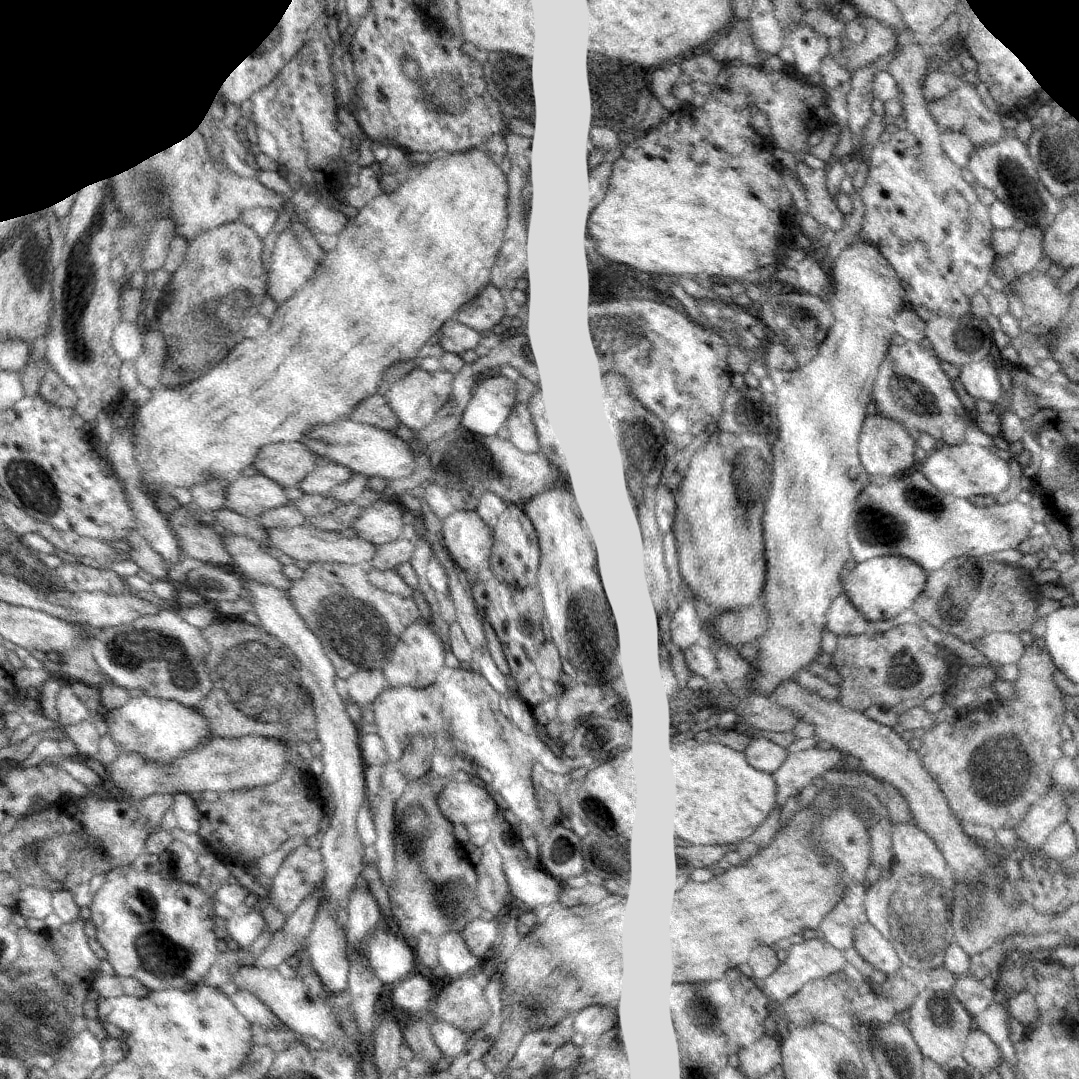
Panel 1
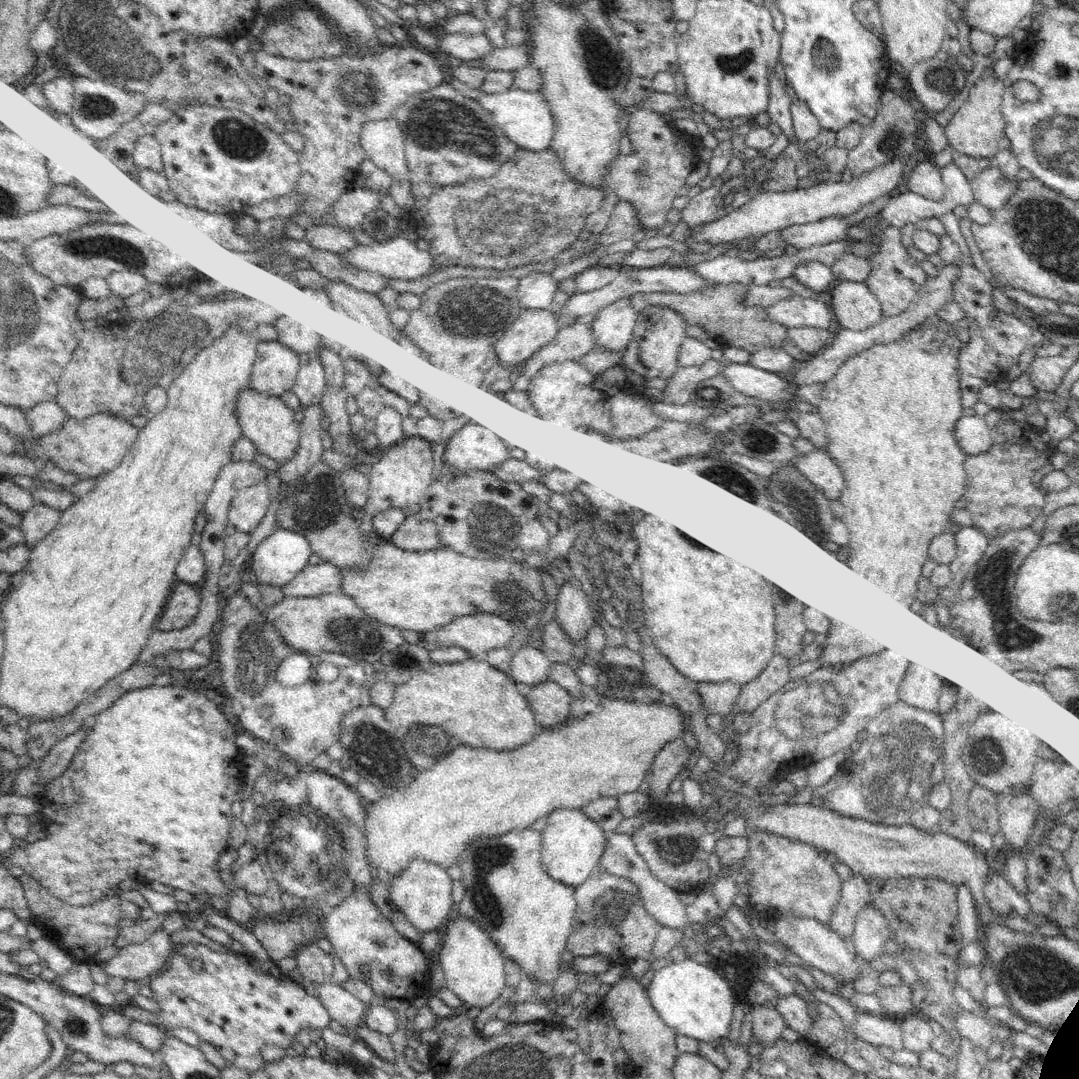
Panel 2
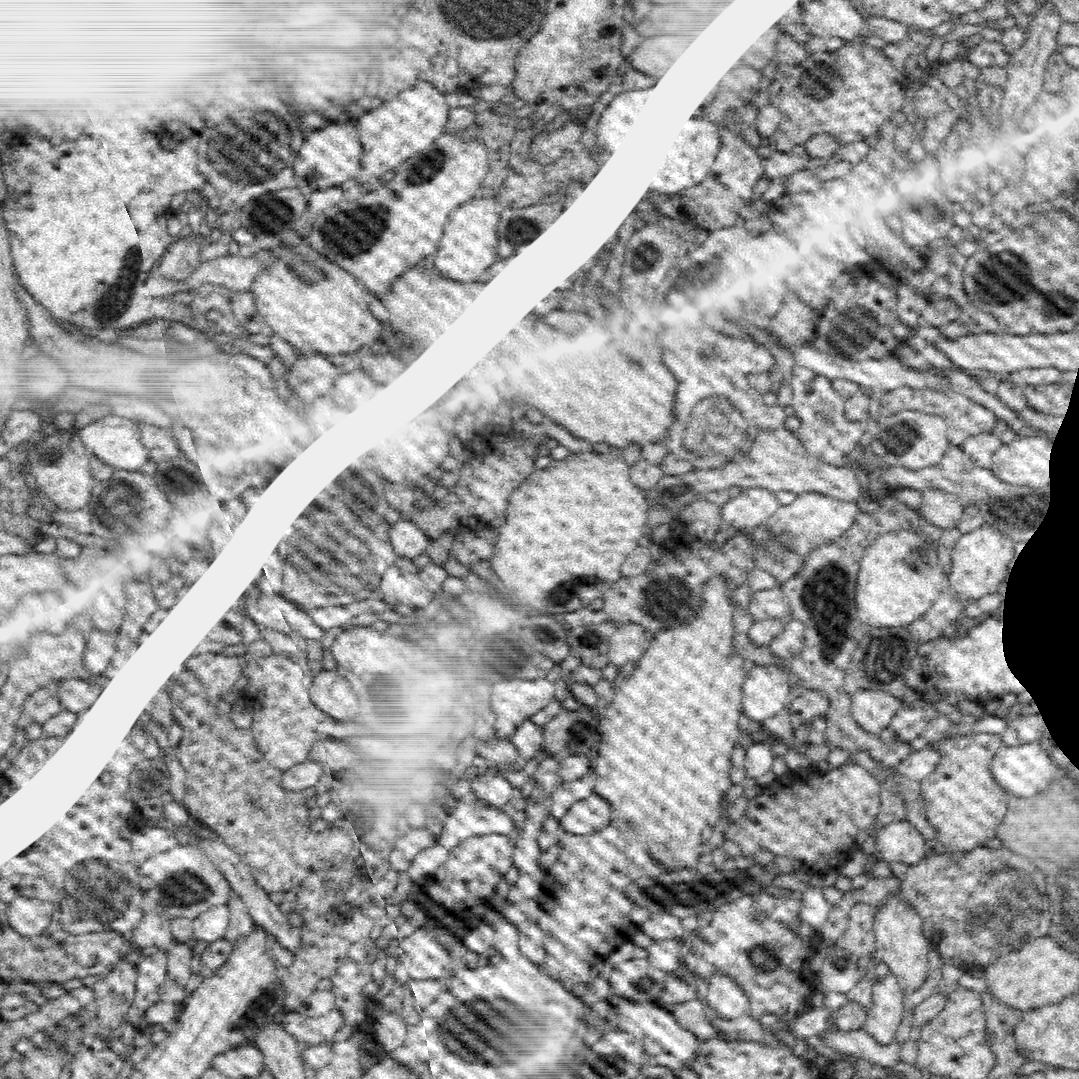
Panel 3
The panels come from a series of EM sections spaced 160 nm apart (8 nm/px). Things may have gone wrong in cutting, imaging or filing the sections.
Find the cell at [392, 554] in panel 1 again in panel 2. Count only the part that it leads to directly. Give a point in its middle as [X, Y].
[387, 425]

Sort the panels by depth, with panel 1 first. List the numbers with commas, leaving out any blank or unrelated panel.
1, 2, 3

